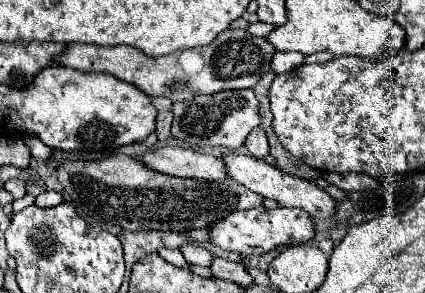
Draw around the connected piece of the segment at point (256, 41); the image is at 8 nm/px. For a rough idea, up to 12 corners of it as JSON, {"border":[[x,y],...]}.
{"border":[[246,30],[150,58],[66,44],[56,64],[172,102],[252,88],[274,46]]}

